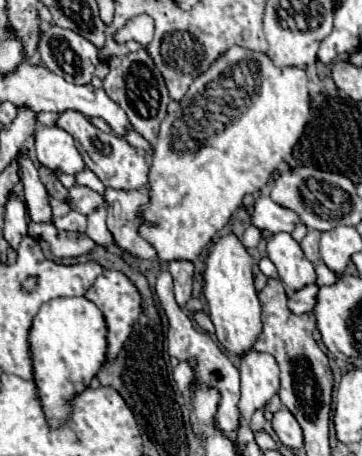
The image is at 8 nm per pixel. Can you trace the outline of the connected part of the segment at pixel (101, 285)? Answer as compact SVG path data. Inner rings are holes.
M104 270L94 286L88 290L86 294L88 300L92 300L104 314L106 324L108 324L108 360L114 358L114 354L118 354L118 350L122 348L122 342L126 342L126 338L130 336L130 330L134 326L134 322L140 316L140 294L136 290L136 286L122 274L116 270Z

